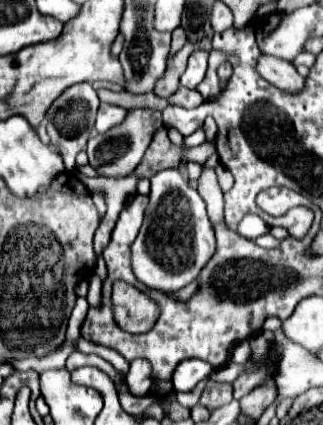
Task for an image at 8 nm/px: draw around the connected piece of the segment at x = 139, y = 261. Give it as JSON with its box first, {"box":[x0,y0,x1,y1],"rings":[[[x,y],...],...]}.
{"box":[132,168,216,292],"rings":[[[176,168],[162,170],[152,178],[150,204],[144,224],[132,244],[132,270],[148,288],[176,292],[196,280],[198,272],[216,250],[214,230],[206,216],[206,204],[196,188]]]}

